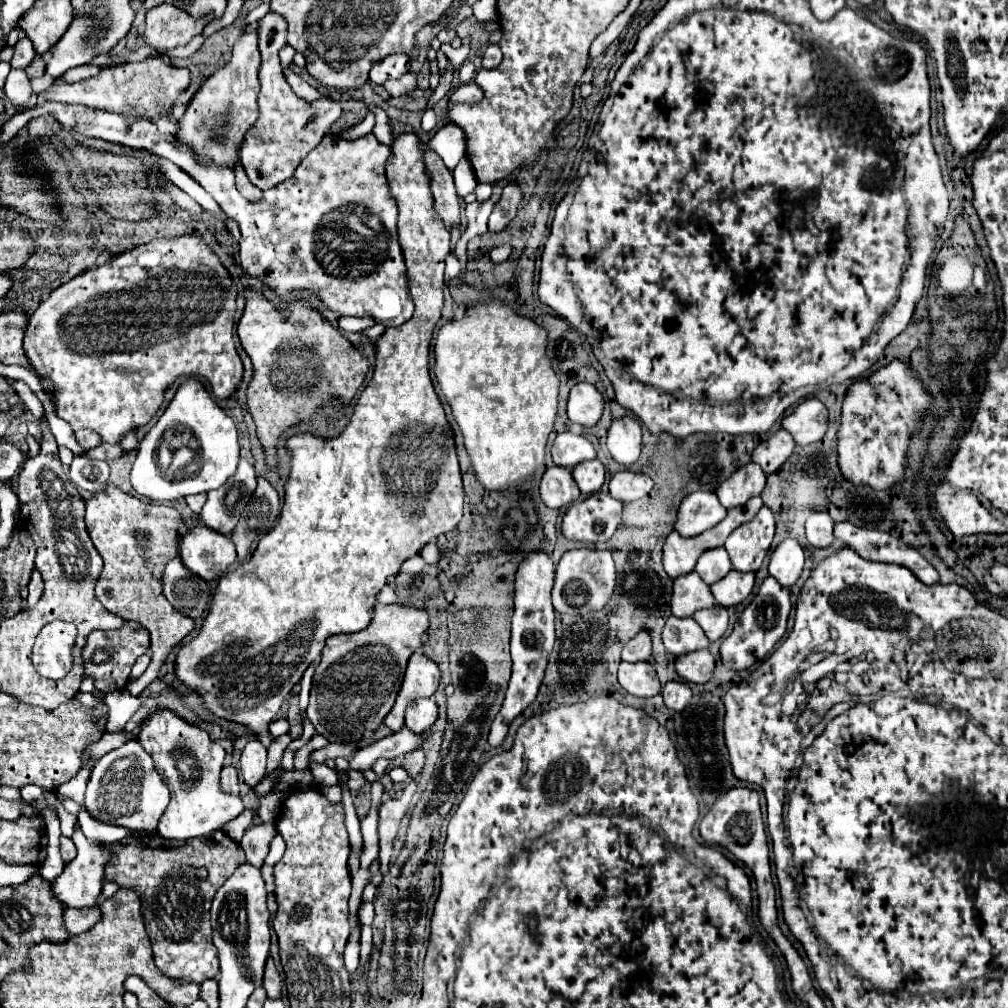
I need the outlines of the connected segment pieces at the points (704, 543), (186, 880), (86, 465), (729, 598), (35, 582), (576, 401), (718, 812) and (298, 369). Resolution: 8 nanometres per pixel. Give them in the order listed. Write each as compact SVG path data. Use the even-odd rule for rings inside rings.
M753 498L753 500L749 500L749 504L743 504L741 508L731 508L727 512L725 520L721 520L721 524L717 524L709 532L703 532L701 536L683 538L681 534L671 532L665 540L665 546L663 546L663 568L665 568L665 572L671 578L693 572L697 558L705 550L723 546L727 536L735 528L739 528L743 522L749 522L759 512L761 506L763 506L761 498Z
M129 832L123 842L109 846L117 850L117 856L113 856L105 868L107 878L115 880L123 888L139 892L145 926L153 944L155 966L177 982L201 984L203 980L219 974L217 950L209 940L209 908L215 884L221 888L237 866L245 862L245 852L223 832L217 832L217 838L219 840L197 838L185 842L183 846L173 846L173 842L167 844L161 836L141 838L137 832ZM197 866L205 866L209 870L207 880L197 880L193 876L193 868Z
M75 456L71 464L71 482L89 492L101 492L109 480L109 466L101 460L91 460L85 456Z
M731 570L723 580L711 584L711 592L717 600L717 604L729 608L741 604L753 590L755 584L755 574L753 572L737 572Z
M35 568L33 574L31 574L31 582L29 582L29 598L27 598L27 606L37 604L37 600L41 598L41 592L43 592L43 578L41 578L41 572Z
M587 382L575 384L569 394L567 402L567 414L571 422L577 422L581 426L595 426L603 414L605 400L601 392Z
M749 786L731 788L725 796L717 798L713 808L705 814L705 818L699 824L699 832L705 838L705 842L713 842L729 850L737 860L745 862L757 880L757 894L759 894L759 918L763 924L771 926L771 936L777 942L779 948L787 952L789 940L777 926L777 906L775 906L775 886L771 878L771 864L769 864L769 846L767 846L767 834L765 824L761 820L761 808L759 808L759 792Z
M251 290L245 312L237 324L237 334L255 368L247 390L247 410L257 424L265 462L273 472L279 464L275 448L281 434L311 420L329 400L339 400L349 406L371 364L327 318L311 308L307 300L295 300L291 304L273 302Z

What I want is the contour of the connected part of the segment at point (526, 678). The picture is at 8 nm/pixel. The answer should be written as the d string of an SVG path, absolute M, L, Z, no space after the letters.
M533 550L525 556L525 560L517 566L515 574L515 614L513 614L513 632L511 632L511 658L513 658L513 674L509 680L509 688L503 700L499 714L495 716L489 732L489 744L499 746L507 736L509 724L513 718L521 714L537 696L547 658L551 654L555 642L555 612L551 604L551 588L553 588L555 564L543 550Z

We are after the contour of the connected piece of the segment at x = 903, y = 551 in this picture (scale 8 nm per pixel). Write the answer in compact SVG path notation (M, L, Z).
M849 522L835 524L835 538L853 548L861 558L873 562L891 562L909 568L923 584L937 584L937 570L911 546L903 544L899 538L893 538L881 530L857 528Z

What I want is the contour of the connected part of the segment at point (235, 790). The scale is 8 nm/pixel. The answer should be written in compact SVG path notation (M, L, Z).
M233 766L223 768L221 772L221 788L229 794L239 794L239 780L237 780L237 770Z

